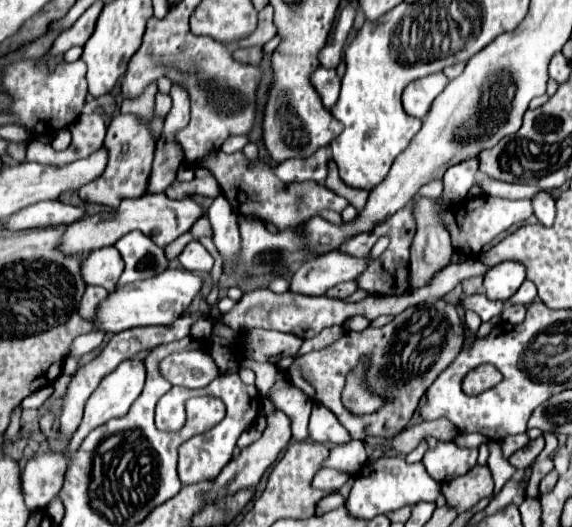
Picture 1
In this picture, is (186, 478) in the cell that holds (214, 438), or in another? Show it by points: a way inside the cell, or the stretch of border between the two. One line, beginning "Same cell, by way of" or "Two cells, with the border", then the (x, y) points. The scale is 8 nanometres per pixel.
Same cell, by way of (211, 464)

